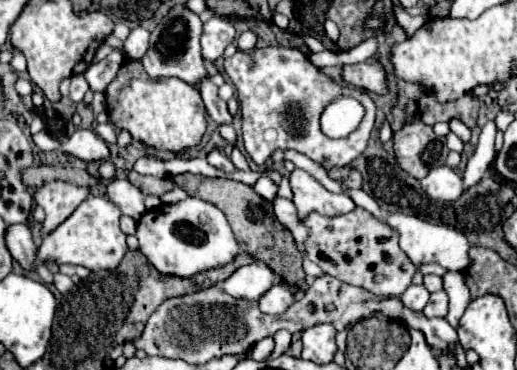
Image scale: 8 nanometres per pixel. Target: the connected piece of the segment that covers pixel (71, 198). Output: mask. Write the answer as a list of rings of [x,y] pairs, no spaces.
[[[52,181],[38,187],[34,199],[46,211],[46,219],[42,223],[42,237],[52,233],[60,223],[64,223],[88,195],[90,187],[78,187],[66,181]]]

